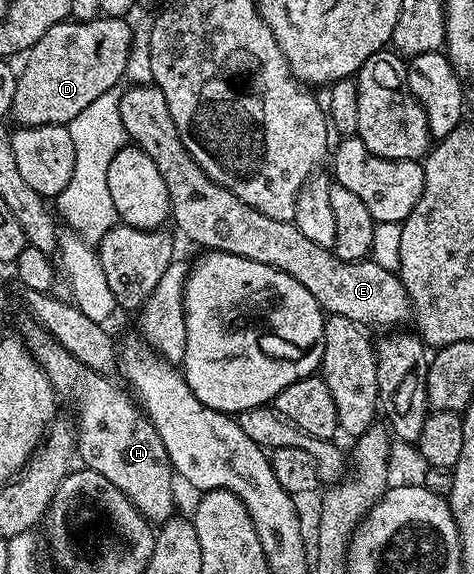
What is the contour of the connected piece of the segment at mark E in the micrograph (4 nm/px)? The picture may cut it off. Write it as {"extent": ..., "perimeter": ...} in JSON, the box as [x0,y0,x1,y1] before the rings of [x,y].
{"extent":[118,84,413,332],"perimeter":[[[131,84],[126,87],[128,90],[118,95],[120,104],[121,122],[124,125],[128,139],[140,150],[145,152],[145,156],[149,156],[149,160],[153,160],[153,164],[157,164],[157,172],[161,172],[161,177],[164,178],[165,186],[169,190],[171,204],[171,220],[175,222],[180,232],[189,240],[203,246],[202,248],[219,251],[229,251],[233,255],[239,255],[242,258],[255,260],[261,264],[269,264],[270,267],[277,268],[281,272],[285,272],[289,276],[293,276],[293,280],[297,280],[297,284],[302,284],[309,292],[313,292],[313,300],[317,300],[317,304],[323,309],[324,315],[327,316],[345,316],[349,320],[359,323],[364,328],[372,328],[371,326],[380,326],[383,332],[391,332],[402,322],[410,323],[413,315],[411,313],[411,301],[405,292],[405,284],[399,279],[398,273],[394,269],[386,270],[379,262],[371,262],[372,260],[364,260],[361,262],[346,262],[335,255],[334,249],[322,246],[321,244],[313,244],[313,240],[308,240],[301,232],[301,228],[297,228],[294,222],[282,222],[274,220],[271,216],[265,216],[264,213],[258,212],[257,209],[251,208],[249,204],[245,204],[240,197],[237,197],[233,192],[229,192],[225,187],[211,180],[209,176],[205,176],[203,169],[197,164],[197,160],[193,160],[193,156],[189,156],[189,152],[185,148],[185,144],[181,144],[181,136],[177,132],[177,124],[173,124],[173,116],[169,116],[169,103],[165,101],[165,92],[161,92],[161,88],[154,84]]]}

